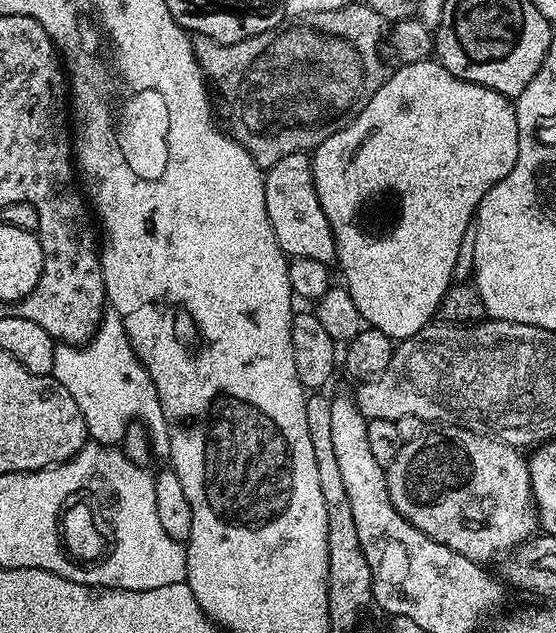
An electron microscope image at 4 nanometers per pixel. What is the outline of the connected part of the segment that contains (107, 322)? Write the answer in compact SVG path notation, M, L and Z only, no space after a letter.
M105 312L96 333L87 344L79 347L57 344L51 376L62 383L66 391L70 391L74 403L78 403L78 411L82 411L82 419L91 440L100 445L116 445L123 442L129 424L137 421L144 426L151 448L155 452L157 449L160 455L167 454L168 428L158 391L146 367L136 358L117 313Z

